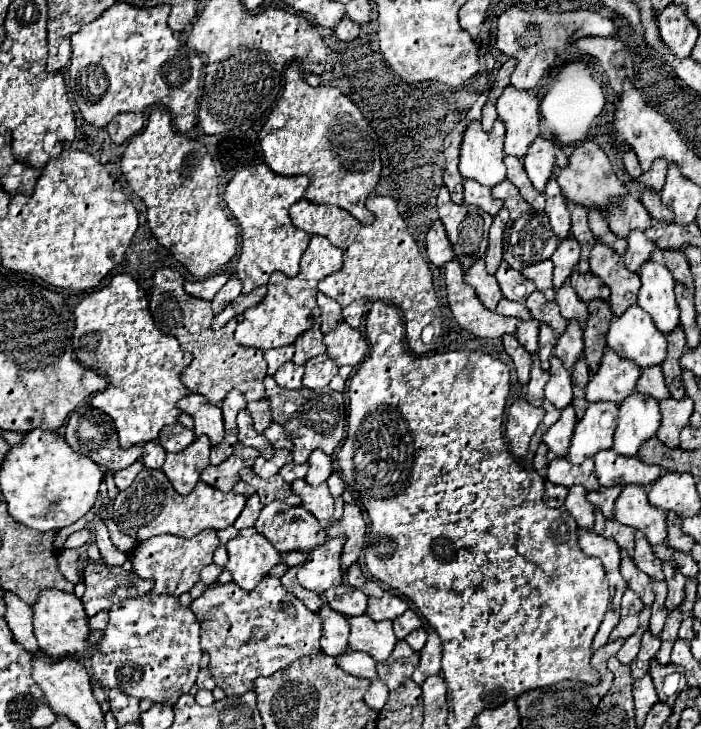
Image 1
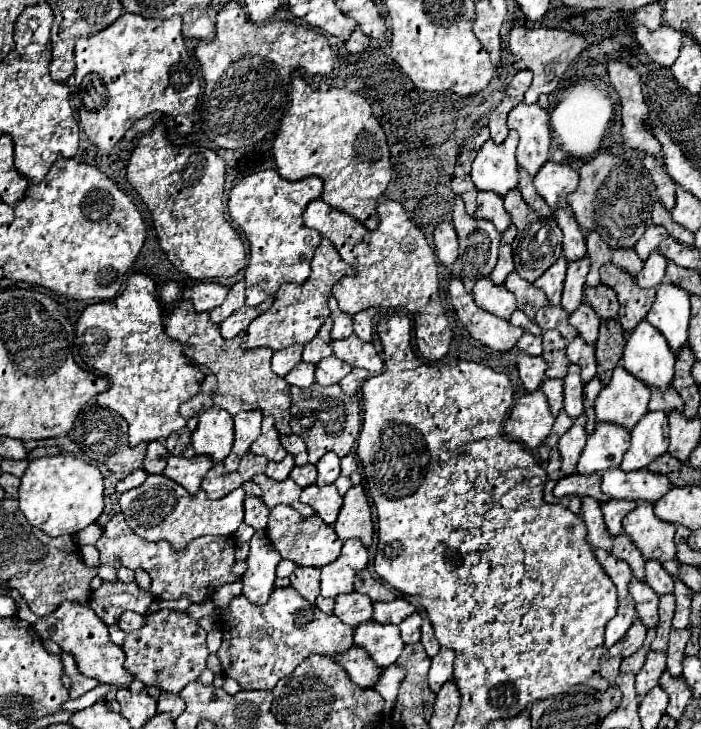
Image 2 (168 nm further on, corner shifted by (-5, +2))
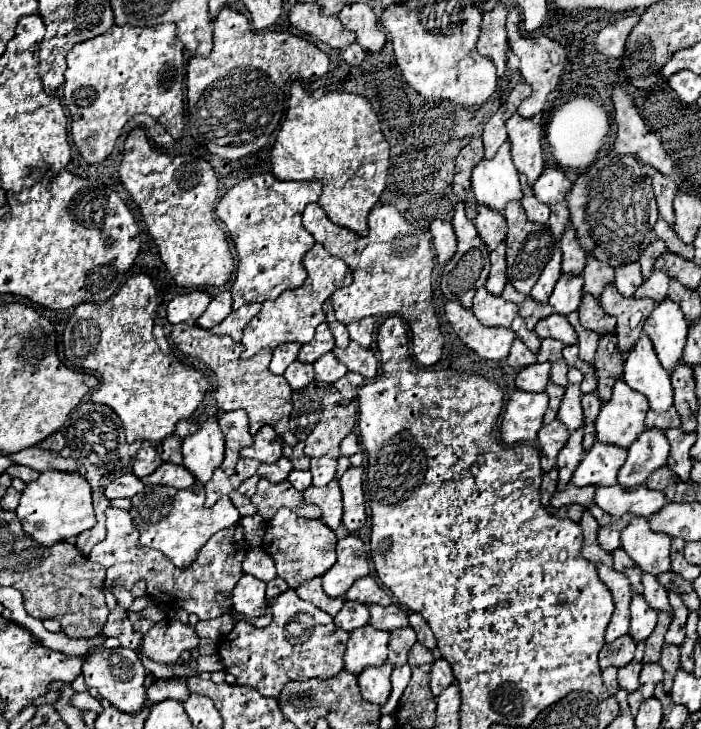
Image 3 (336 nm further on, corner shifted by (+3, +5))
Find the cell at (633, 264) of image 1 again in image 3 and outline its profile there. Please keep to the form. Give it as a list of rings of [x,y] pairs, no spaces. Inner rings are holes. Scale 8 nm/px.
[[[654,269],[652,275],[650,275],[650,279],[644,281],[644,283],[638,287],[638,291],[634,293],[634,297],[638,297],[638,299],[648,297],[648,299],[652,299],[654,303],[662,303],[662,301],[666,301],[666,297],[668,297],[668,283],[670,283],[670,279],[666,279],[666,275],[662,275],[662,271]]]

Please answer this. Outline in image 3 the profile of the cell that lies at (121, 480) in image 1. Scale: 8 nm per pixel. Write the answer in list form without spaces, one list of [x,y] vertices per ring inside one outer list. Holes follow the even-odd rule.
[[[126,473],[118,479],[114,479],[106,489],[104,495],[106,499],[118,499],[118,497],[134,497],[138,493],[142,493],[144,483],[134,475],[134,473]]]

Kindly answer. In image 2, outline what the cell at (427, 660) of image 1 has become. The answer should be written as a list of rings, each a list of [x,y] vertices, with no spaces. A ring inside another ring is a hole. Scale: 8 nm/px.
[[[440,648],[440,652],[432,658],[432,666],[428,672],[428,684],[432,692],[438,692],[444,682],[452,680],[452,662],[454,662],[454,650],[448,648]]]

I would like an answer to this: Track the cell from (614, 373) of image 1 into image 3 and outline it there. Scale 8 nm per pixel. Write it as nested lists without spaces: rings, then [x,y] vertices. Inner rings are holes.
[[[622,379],[618,381],[618,385],[614,385],[614,393],[612,399],[608,403],[602,403],[602,411],[596,419],[596,439],[600,443],[608,443],[608,445],[616,445],[622,449],[628,449],[640,433],[646,431],[646,413],[648,413],[648,403],[644,395],[638,395],[636,391],[630,391],[630,387],[626,387],[626,383],[622,383]]]

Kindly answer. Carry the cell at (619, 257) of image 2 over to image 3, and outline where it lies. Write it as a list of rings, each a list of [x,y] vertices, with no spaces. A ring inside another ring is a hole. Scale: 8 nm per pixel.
[[[628,263],[628,265],[622,265],[622,267],[616,269],[616,281],[614,281],[614,285],[626,297],[632,297],[636,287],[642,285],[642,281],[644,279],[642,279],[638,263]]]

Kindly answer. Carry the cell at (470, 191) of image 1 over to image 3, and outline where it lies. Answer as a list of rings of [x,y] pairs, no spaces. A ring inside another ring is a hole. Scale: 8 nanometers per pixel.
[[[478,205],[478,217],[474,221],[482,241],[486,243],[488,251],[494,251],[504,239],[506,239],[506,219],[502,215],[498,215],[496,211],[490,211],[490,207],[482,207]]]

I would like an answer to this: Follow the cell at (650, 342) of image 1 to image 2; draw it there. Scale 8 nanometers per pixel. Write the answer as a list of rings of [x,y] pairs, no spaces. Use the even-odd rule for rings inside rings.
[[[644,318],[626,334],[622,352],[622,366],[648,386],[666,388],[674,376],[676,354],[670,350],[666,338]]]

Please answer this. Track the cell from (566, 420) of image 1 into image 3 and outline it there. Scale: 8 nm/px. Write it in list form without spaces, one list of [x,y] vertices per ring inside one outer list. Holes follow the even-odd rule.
[[[582,429],[574,431],[574,435],[570,435],[566,447],[558,453],[558,471],[560,471],[558,491],[564,491],[564,489],[566,489],[566,485],[570,483],[572,473],[576,471],[576,467],[578,467],[580,461],[584,459],[582,437],[584,437],[584,431],[582,431]]]

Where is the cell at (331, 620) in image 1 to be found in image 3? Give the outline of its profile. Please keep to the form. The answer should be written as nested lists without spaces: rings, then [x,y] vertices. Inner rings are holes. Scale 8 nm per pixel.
[[[384,663],[382,667],[370,667],[370,671],[364,671],[362,675],[358,675],[362,697],[370,703],[384,705],[392,691],[390,673],[392,673],[390,663]]]

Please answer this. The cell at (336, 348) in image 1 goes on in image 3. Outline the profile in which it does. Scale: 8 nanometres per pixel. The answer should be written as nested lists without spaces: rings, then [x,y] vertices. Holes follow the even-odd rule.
[[[350,341],[350,345],[346,349],[334,347],[332,351],[348,367],[348,371],[360,373],[366,379],[374,379],[376,377],[378,363],[376,363],[376,357],[374,357],[374,353],[370,349],[364,349],[356,341]]]

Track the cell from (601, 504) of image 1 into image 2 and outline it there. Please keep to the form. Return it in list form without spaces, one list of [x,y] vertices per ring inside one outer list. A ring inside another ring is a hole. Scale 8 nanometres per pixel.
[[[608,500],[608,502],[600,502],[604,520],[606,520],[606,528],[610,530],[612,536],[618,536],[624,532],[622,528],[622,518],[634,510],[638,506],[638,502],[634,500]]]

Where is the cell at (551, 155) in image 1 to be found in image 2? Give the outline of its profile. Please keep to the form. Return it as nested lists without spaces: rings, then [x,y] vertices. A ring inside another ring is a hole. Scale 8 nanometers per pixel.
[[[548,160],[534,176],[534,186],[554,212],[558,198],[566,198],[570,192],[576,190],[578,172],[570,164],[558,164]]]

